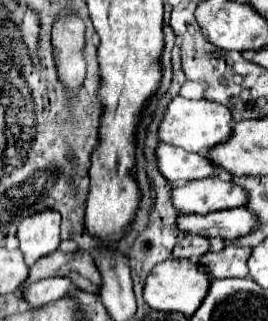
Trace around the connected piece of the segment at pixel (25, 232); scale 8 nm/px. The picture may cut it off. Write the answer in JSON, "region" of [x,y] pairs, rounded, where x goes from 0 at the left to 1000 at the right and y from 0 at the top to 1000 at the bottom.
{"region":[[[153,657],[71,695],[71,776],[86,782],[108,832],[220,769],[220,688],[228,676],[213,657]]]}

